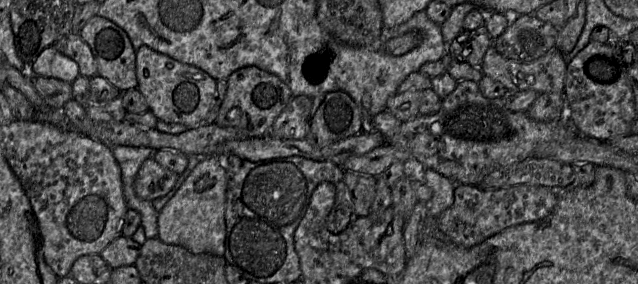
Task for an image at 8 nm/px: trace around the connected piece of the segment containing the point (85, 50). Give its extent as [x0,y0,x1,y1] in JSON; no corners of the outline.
[54,32,98,78]

